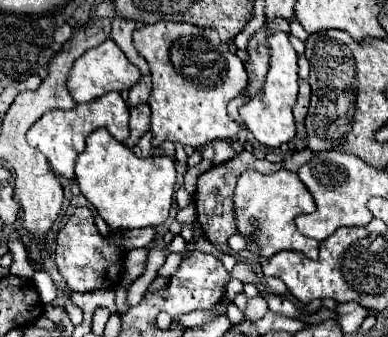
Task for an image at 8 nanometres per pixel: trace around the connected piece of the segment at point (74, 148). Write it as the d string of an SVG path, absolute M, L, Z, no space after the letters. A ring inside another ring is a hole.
M108 92L100 98L94 98L86 104L78 104L72 110L50 110L46 112L30 130L28 130L28 144L34 146L36 150L40 150L48 164L52 166L54 174L64 178L64 180L72 180L74 178L74 162L76 156L84 150L84 140L90 132L98 130L98 128L106 128L116 140L124 142L128 138L128 106L124 102L124 98L120 96L120 92Z

